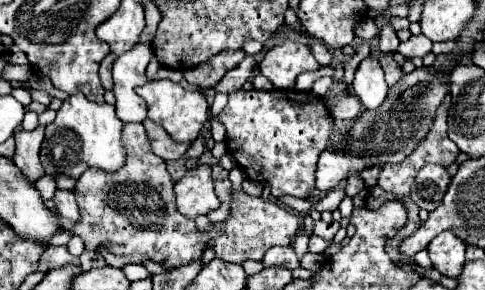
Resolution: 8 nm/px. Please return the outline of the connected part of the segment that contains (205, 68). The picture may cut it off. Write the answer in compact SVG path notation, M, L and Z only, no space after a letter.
M235 50L235 52L221 52L217 56L213 56L213 60L199 64L197 68L191 68L185 72L187 82L197 84L201 88L211 88L215 86L229 70L237 68L245 58L243 50Z

